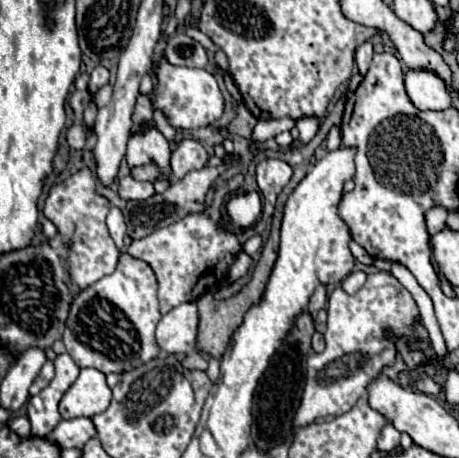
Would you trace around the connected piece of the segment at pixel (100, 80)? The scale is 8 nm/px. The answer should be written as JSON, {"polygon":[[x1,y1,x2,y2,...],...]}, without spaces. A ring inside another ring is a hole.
{"polygon":[[102,65,94,67,94,71,90,73,90,83,88,83,88,91,90,91,90,95,94,97,96,91,98,91,100,87,104,87,106,83,108,83,108,69,102,67]]}

